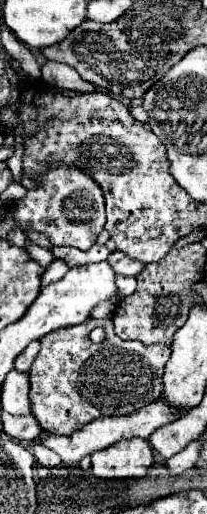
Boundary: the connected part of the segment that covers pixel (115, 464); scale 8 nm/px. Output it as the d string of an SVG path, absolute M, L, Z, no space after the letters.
M140 437L92 453L92 473L100 479L138 479L148 473L152 463L152 449L148 441Z

